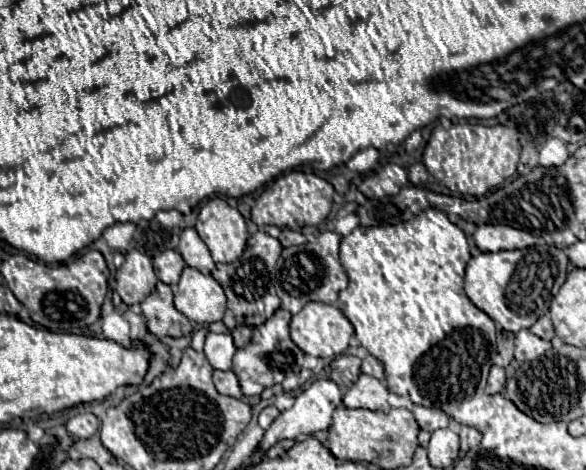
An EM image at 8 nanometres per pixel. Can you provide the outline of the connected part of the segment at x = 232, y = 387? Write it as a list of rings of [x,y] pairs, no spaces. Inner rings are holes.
[[[213,370],[213,382],[215,382],[215,388],[219,394],[241,398],[241,386],[237,382],[237,376],[231,370],[227,370],[227,372]]]

